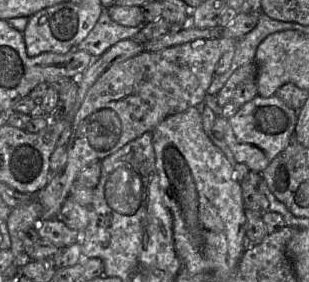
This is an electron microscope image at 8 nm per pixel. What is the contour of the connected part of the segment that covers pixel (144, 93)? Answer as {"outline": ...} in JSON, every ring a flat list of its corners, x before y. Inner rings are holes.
{"outline":[[222,37,202,39,158,51,143,51,123,62,110,66,103,72,88,89,80,108,73,118,64,165,58,171,50,174,47,186,35,195,36,200,41,205,40,219,50,220,58,215,78,174,88,164,100,162,130,141,152,131,168,116,184,112,191,107,204,103,220,58,225,52,236,47,237,40,239,39]]}

